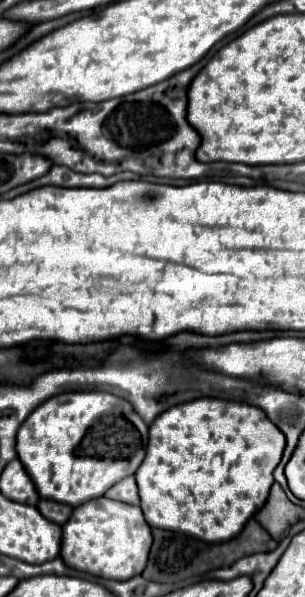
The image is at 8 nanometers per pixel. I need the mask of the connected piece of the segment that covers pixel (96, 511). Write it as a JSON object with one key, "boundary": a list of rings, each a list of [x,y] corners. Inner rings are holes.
{"boundary":[[[108,497],[92,499],[72,511],[72,517],[62,525],[62,561],[78,571],[86,571],[104,579],[128,579],[140,575],[146,567],[152,533],[136,505],[112,501]]]}

